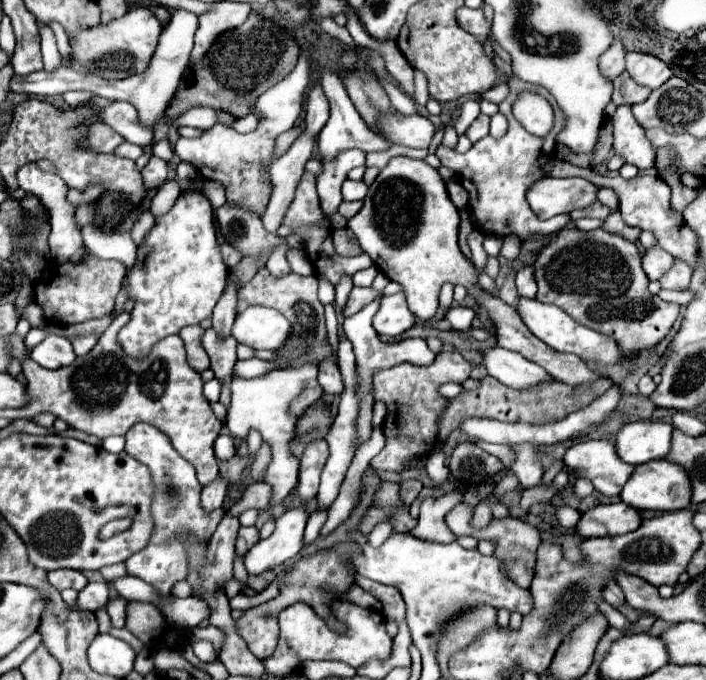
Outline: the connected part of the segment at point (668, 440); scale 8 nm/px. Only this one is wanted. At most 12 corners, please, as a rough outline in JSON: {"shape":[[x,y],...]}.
{"shape":[[634,421],[616,451],[632,465],[666,459],[674,425]]}

